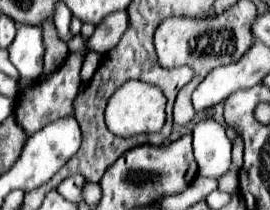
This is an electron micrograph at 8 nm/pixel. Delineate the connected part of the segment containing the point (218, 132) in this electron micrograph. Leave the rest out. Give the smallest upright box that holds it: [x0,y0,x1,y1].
[193,118,231,178]

